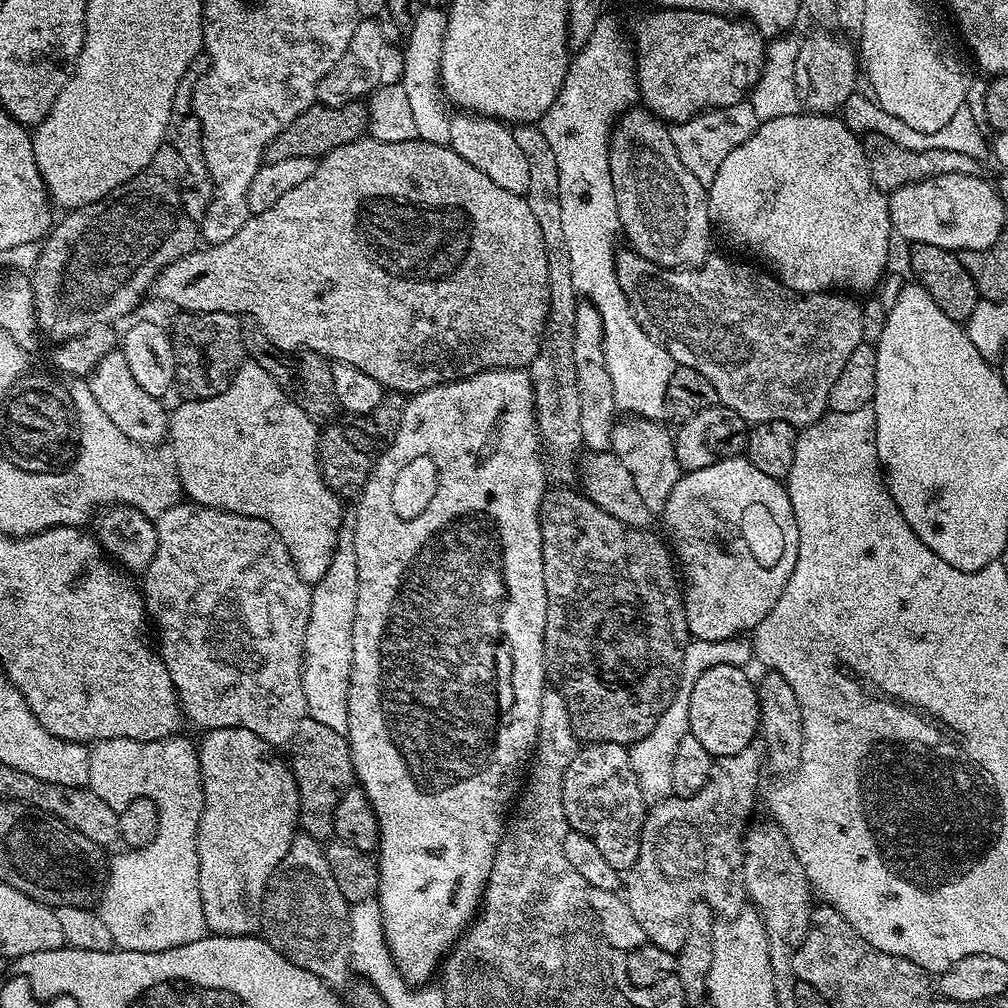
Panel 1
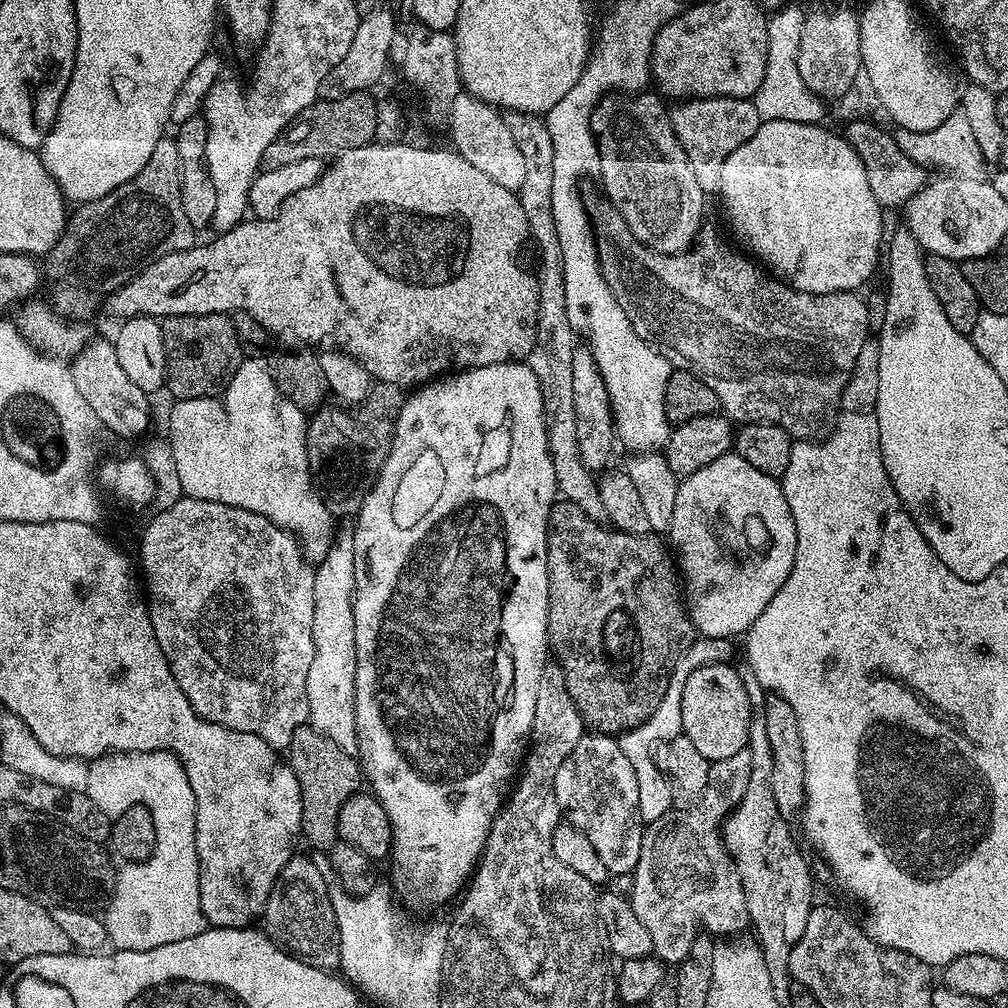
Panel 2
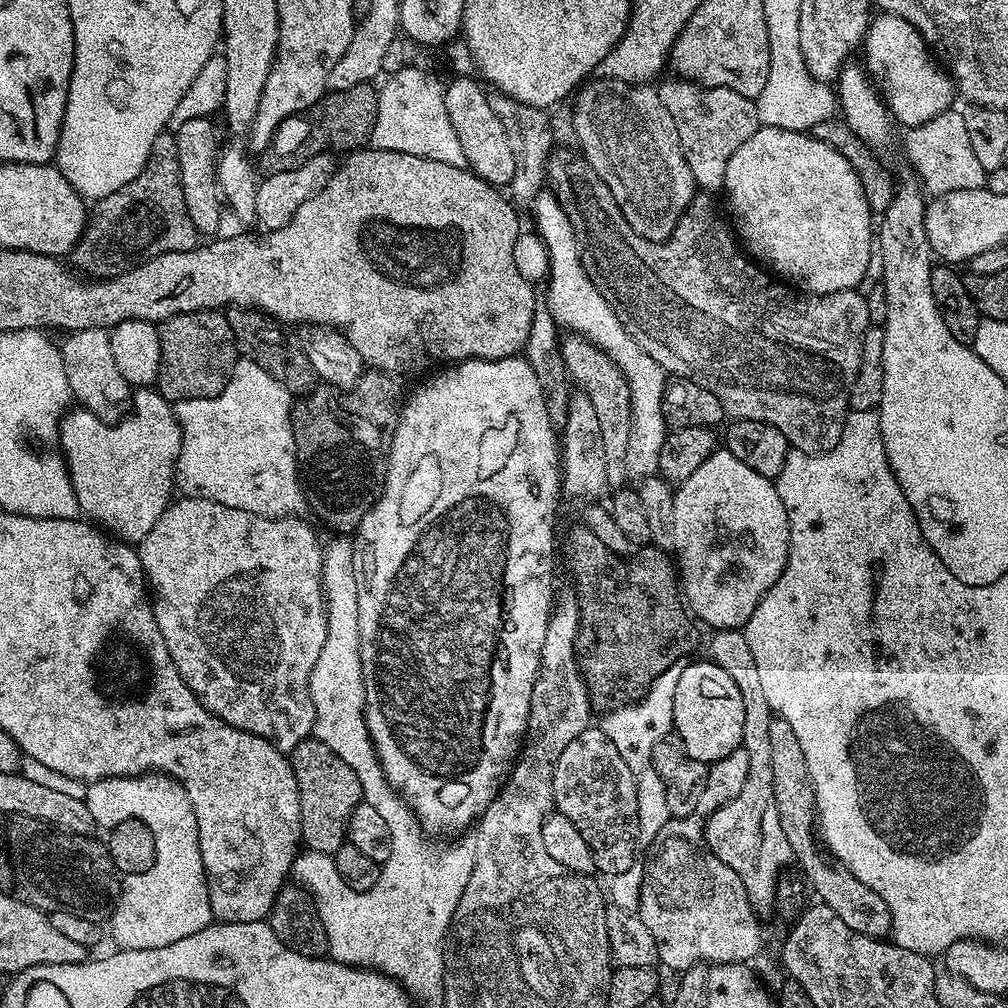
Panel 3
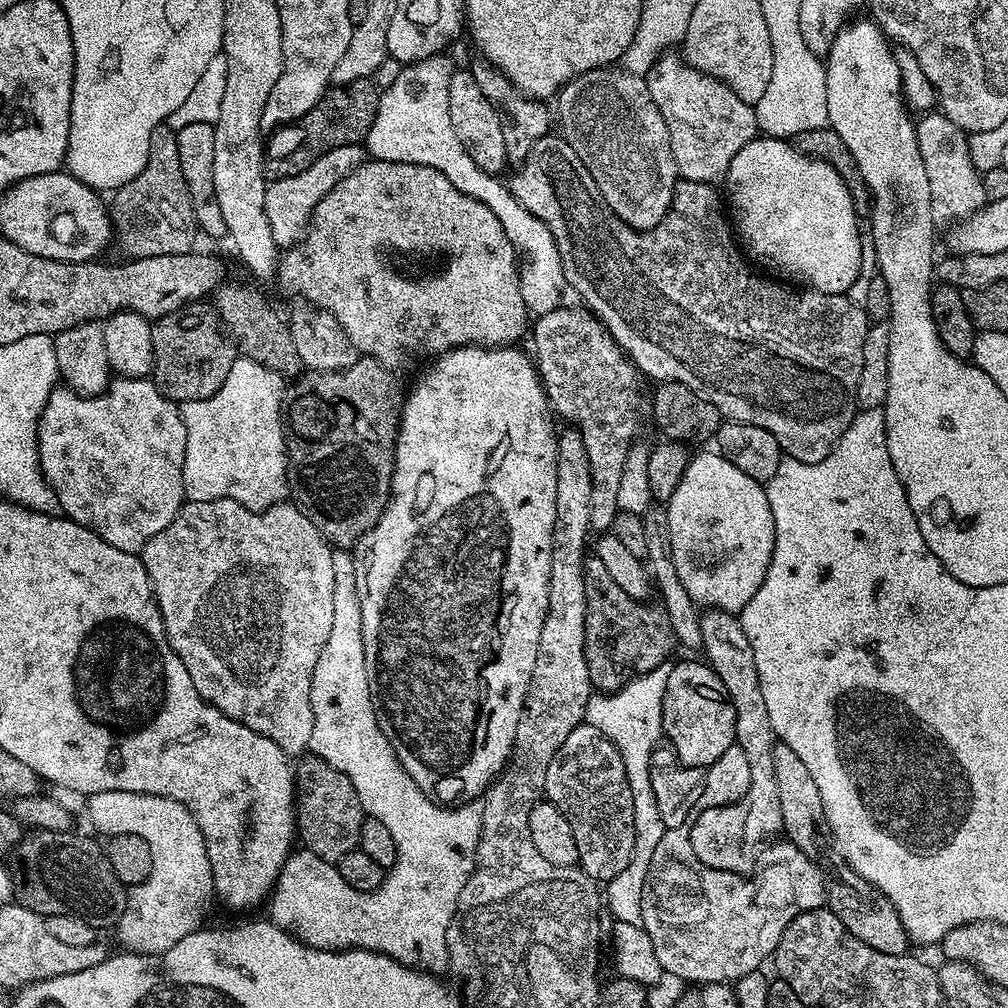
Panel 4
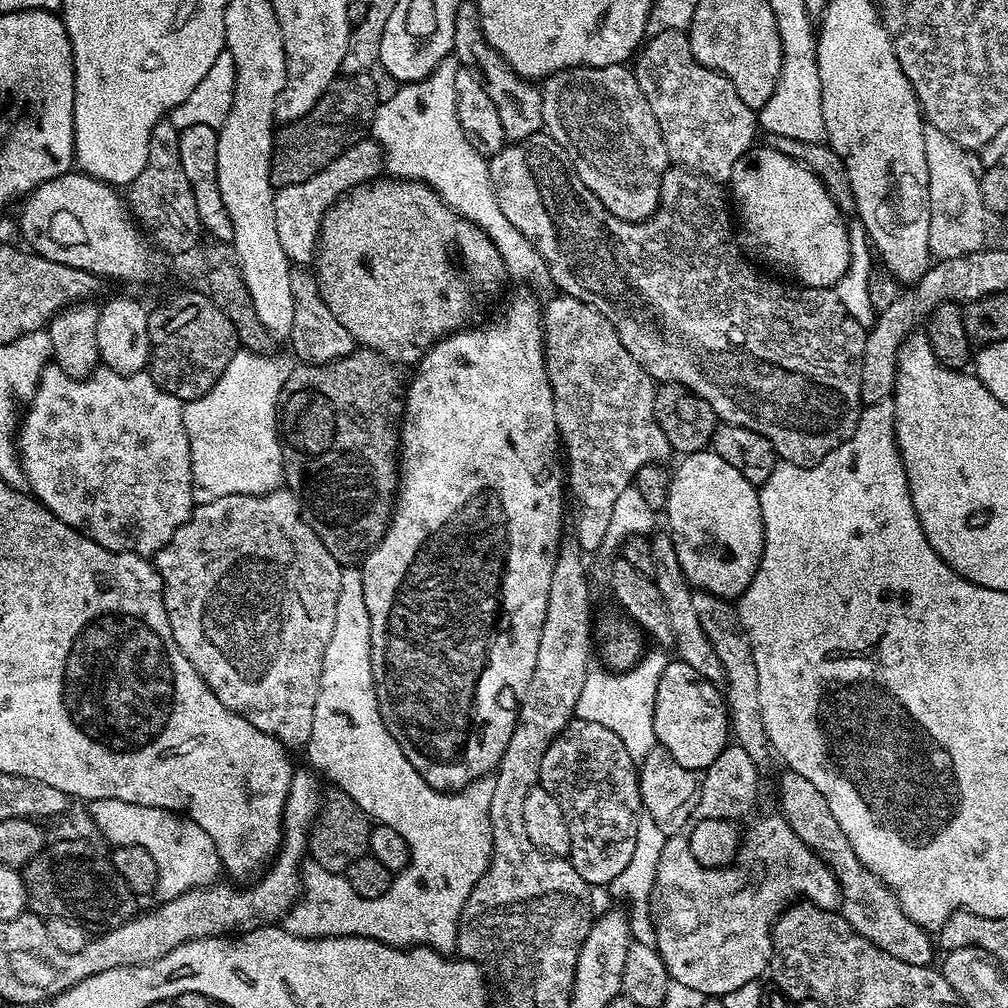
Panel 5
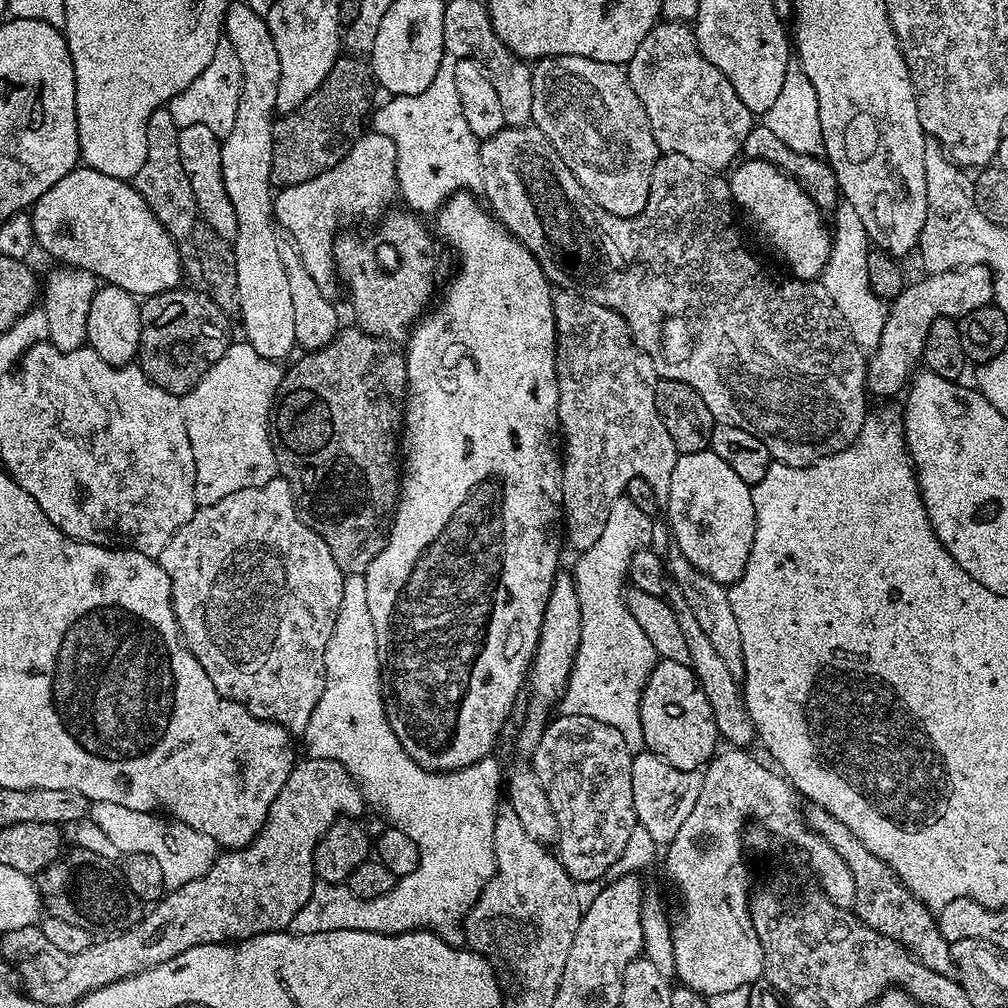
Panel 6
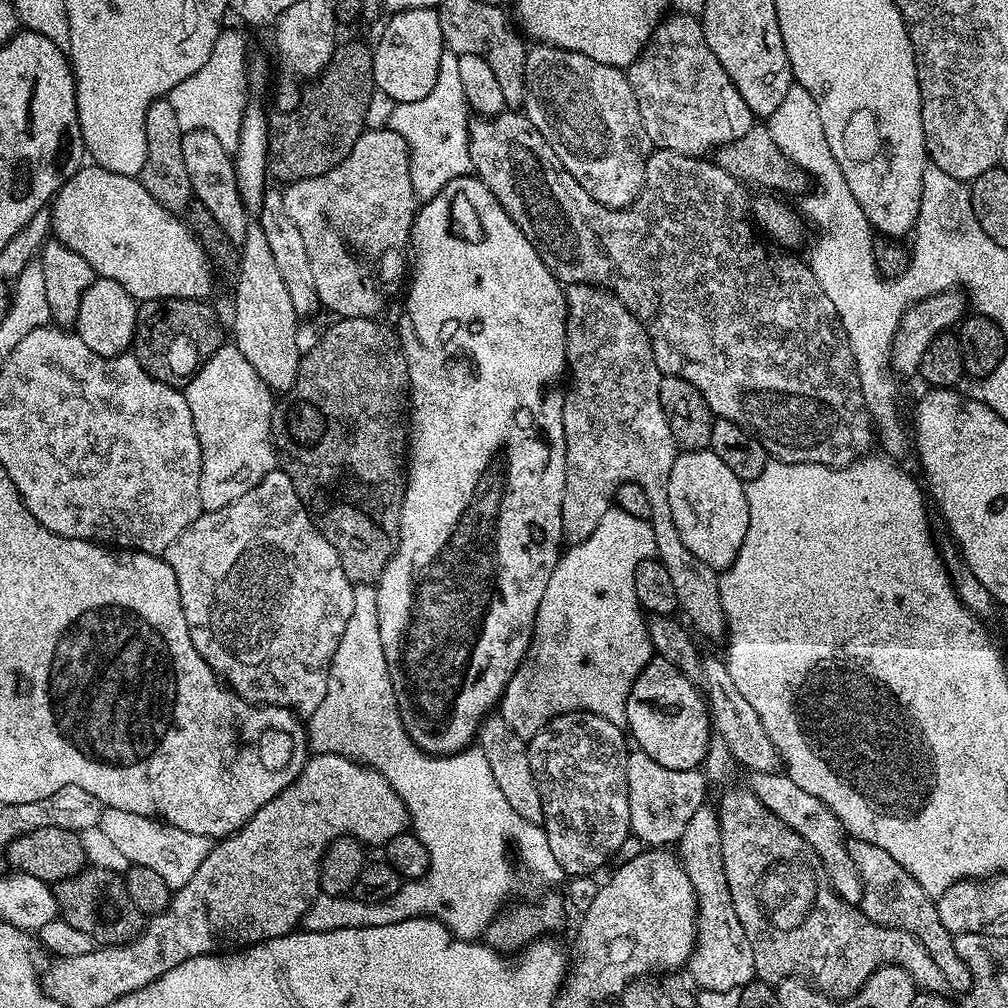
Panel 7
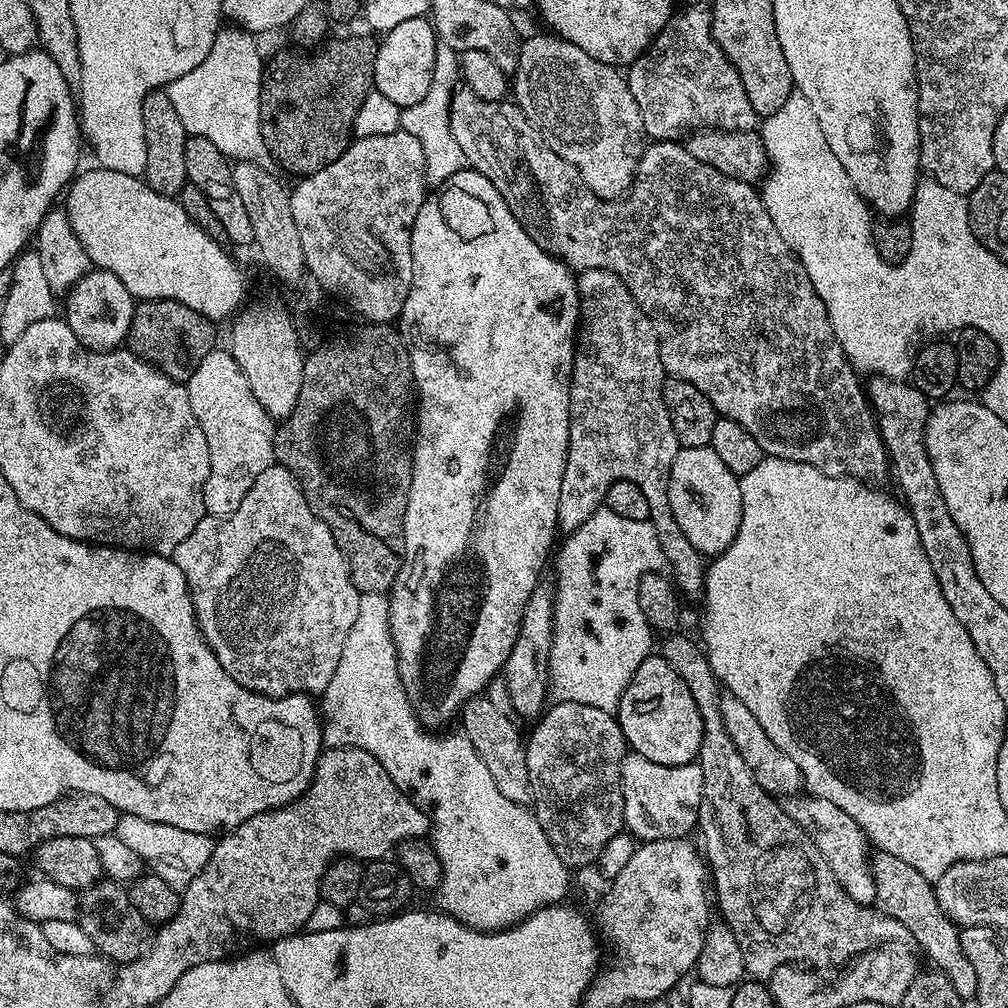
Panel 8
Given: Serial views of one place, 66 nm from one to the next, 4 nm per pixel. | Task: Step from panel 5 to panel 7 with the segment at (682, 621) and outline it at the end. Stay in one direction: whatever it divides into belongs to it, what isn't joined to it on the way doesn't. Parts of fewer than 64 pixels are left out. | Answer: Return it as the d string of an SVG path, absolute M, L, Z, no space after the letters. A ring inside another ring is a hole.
M708 655L703 659L703 674L700 679L705 699L708 702L709 716L715 735L724 743L732 754L733 761L750 769L751 773L777 771L782 764L776 747L770 742L762 720L750 702L740 693L738 686L731 680L727 663Z

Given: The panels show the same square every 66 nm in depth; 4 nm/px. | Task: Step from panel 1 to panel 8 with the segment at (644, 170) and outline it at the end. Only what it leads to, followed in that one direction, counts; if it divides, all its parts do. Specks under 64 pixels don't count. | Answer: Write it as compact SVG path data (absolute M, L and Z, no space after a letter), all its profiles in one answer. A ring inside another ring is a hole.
M555 34L532 36L523 41L518 54L518 66L511 81L510 88L514 93L514 102L526 114L526 118L539 130L542 138L566 162L578 170L582 182L598 198L619 200L627 192L636 173L640 156L646 147L644 123L630 94L630 86L619 67L598 62L578 50L569 40L561 40Z

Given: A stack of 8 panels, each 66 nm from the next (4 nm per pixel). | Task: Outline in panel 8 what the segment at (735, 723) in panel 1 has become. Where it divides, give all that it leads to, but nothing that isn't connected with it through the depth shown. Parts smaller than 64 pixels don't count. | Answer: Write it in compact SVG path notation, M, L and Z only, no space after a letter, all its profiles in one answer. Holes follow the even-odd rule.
M659 654L647 656L638 670L634 671L634 676L630 678L620 699L618 719L625 745L631 751L642 754L642 758L650 758L650 762L658 762L662 766L682 766L693 763L699 757L702 746L702 714L698 714L698 706L694 706L694 697L690 695L686 682L682 682L682 678L670 670L668 663Z

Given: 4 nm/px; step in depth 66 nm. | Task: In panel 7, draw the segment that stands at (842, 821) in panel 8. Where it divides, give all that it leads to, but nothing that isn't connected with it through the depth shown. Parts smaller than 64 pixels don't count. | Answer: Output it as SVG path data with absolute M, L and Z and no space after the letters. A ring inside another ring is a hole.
M777 771L760 773L751 777L750 787L752 793L762 801L771 812L782 822L786 822L800 837L810 840L815 852L822 858L824 868L832 877L832 888L847 904L859 905L864 893L862 878L858 878L858 870L850 858L848 840L840 819L834 815L822 801L814 798L814 794L806 794L802 786L793 782L787 774Z

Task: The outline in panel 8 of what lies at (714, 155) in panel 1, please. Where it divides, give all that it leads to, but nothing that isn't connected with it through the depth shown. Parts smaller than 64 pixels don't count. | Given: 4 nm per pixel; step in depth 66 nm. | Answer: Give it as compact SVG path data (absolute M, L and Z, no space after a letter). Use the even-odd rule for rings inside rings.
M700 4L683 8L672 13L652 45L626 68L630 94L638 102L645 133L653 141L679 141L685 134L702 128L753 131L758 124L756 108L746 98L746 86L742 86L738 70L734 70L712 37L711 11Z

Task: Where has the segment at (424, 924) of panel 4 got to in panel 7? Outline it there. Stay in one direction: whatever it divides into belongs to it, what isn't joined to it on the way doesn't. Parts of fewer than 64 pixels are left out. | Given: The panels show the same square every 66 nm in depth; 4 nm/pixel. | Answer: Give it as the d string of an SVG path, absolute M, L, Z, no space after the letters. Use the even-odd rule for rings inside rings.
M357 584L354 587L354 611L346 622L346 630L342 630L338 650L334 650L326 682L326 698L322 698L322 706L318 706L318 710L314 710L314 714L307 717L306 727L308 746L313 753L338 754L359 760L369 768L381 772L386 782L394 786L398 798L402 798L408 811L411 831L415 832L430 854L430 866L422 879L401 883L398 894L388 900L369 902L351 895L317 896L310 910L306 910L302 921L303 931L325 932L366 926L390 926L394 922L410 918L431 916L446 925L460 940L479 941L490 922L505 907L504 899L511 894L512 883L516 880L512 873L512 860L508 857L508 847L511 844L516 847L521 862L538 879L545 880L548 884L556 884L562 880L558 861L550 850L550 842L543 827L522 818L522 814L517 814L510 807L502 790L498 790L498 782L494 782L490 762L478 746L469 746L453 755L431 756L429 752L423 752L404 729L394 686L390 682L390 670L386 666L386 654L382 650L382 634L378 634L378 598L372 584Z

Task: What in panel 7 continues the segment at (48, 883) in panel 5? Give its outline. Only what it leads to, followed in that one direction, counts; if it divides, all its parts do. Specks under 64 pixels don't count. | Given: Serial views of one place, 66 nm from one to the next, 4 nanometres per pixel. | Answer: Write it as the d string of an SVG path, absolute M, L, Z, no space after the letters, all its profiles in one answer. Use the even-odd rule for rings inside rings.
M85 866L78 874L59 881L54 891L59 915L70 922L70 926L90 934L97 945L128 944L144 930L146 917L134 906L119 872Z

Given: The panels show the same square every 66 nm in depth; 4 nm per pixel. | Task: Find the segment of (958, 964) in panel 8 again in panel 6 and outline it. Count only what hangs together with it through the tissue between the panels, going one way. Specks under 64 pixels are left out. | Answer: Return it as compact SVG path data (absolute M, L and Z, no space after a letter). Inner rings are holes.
M808 802L803 805L802 815L809 831L830 842L834 854L838 854L838 858L842 858L842 862L846 862L849 867L856 891L851 911L855 912L861 924L870 926L870 930L901 944L910 955L922 962L922 966L934 970L934 974L955 977L952 949L948 940L942 938L942 934L936 929L933 909L908 891L907 886L897 878L894 869L886 866L886 862L882 862L882 858L878 858L876 854L870 854L858 834L854 834L850 826L838 822L834 814L830 814L822 806Z

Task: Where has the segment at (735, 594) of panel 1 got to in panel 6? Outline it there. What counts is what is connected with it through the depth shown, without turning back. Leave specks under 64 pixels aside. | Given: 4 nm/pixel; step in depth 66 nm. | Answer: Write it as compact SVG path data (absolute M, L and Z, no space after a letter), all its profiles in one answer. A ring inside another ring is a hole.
M710 450L685 452L677 459L674 474L670 474L670 490L666 501L668 524L676 531L675 547L690 560L690 566L708 572L714 582L731 586L746 570L750 558L750 548L754 546L756 515L751 487Z

